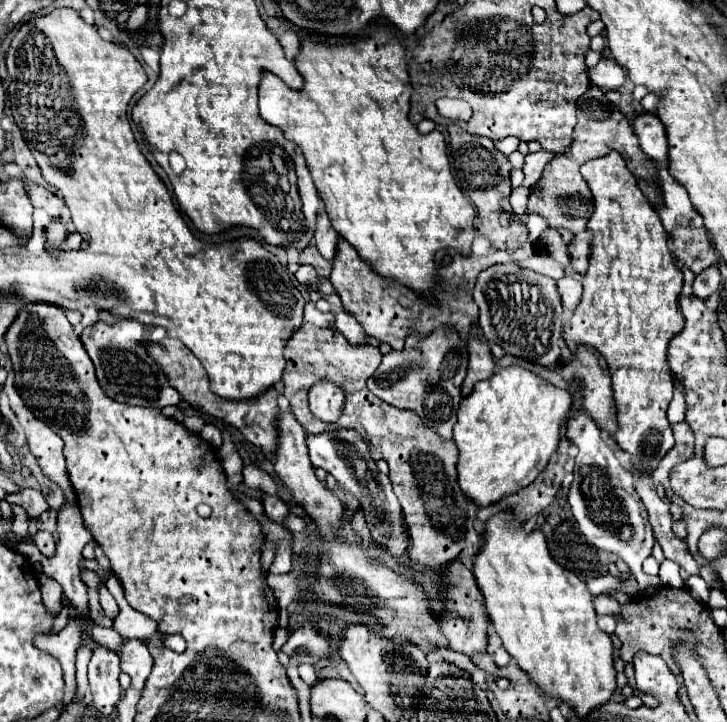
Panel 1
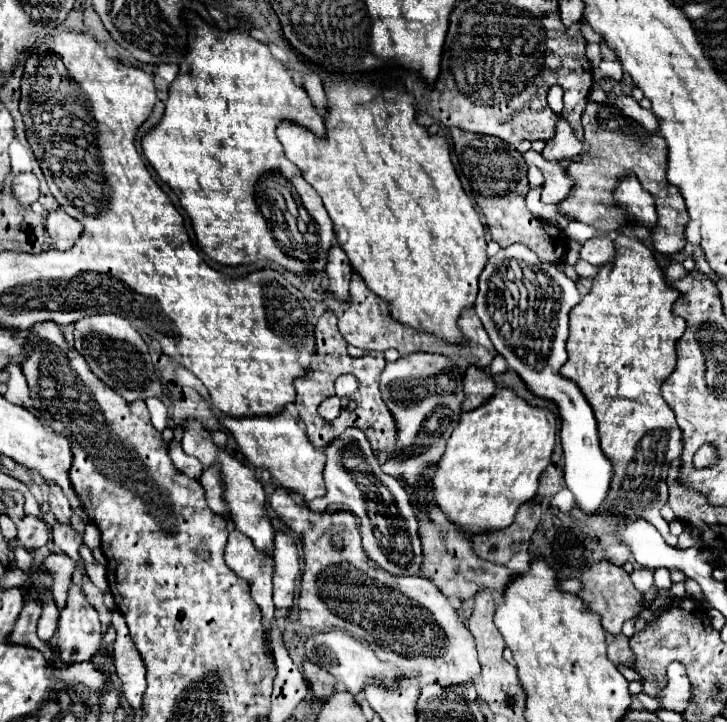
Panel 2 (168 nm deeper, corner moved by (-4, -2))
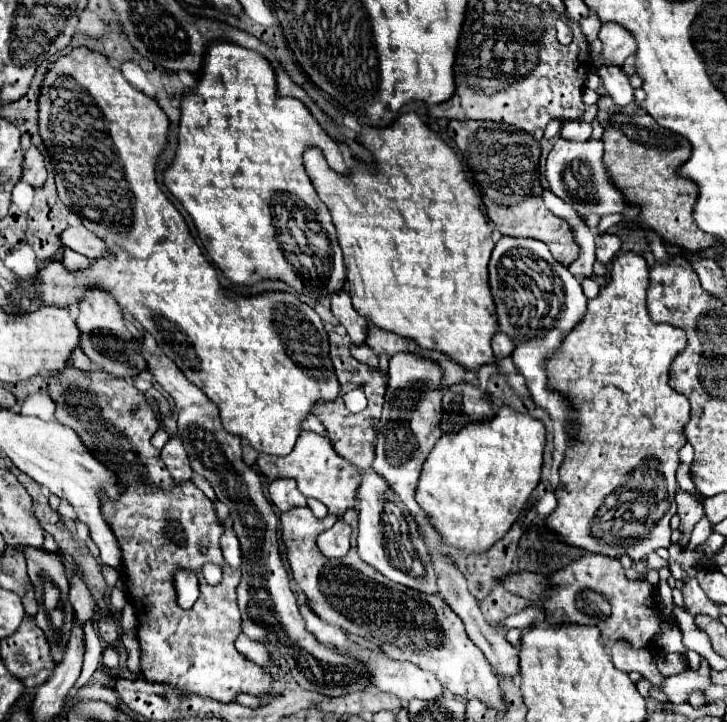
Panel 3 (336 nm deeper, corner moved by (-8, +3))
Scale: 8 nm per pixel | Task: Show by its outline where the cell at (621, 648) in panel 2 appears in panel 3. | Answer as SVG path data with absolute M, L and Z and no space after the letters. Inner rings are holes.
M618 643L610 649L612 663L616 669L622 669L626 673L638 671L652 683L652 697L660 703L668 703L668 697L662 691L664 677L656 669L656 657L650 649L632 649L628 643Z

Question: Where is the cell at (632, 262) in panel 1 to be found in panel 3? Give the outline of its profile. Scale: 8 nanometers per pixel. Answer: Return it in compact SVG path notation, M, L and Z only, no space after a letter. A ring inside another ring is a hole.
M624 253L620 255L614 265L612 265L612 273L610 273L610 281L608 285L598 293L596 299L588 301L588 313L584 317L584 323L580 323L580 327L574 327L568 337L560 343L560 347L550 355L550 359L546 361L546 377L548 377L548 389L564 393L568 397L568 401L572 403L574 411L576 411L576 423L572 421L570 427L566 427L566 453L564 453L564 461L560 463L560 485L554 489L554 495L558 499L558 507L546 517L544 525L548 531L556 533L560 537L562 543L578 547L578 549L586 549L590 553L590 541L588 535L596 537L598 541L606 543L606 545L624 545L630 539L646 539L650 535L650 549L642 549L642 555L648 555L660 547L668 549L670 547L670 519L676 513L676 501L674 501L674 493L676 493L676 479L674 473L680 465L678 461L678 451L686 445L684 439L684 427L688 423L688 413L690 413L690 403L688 399L684 399L684 395L678 395L670 385L668 385L668 369L672 365L672 359L676 359L676 355L680 353L680 349L686 347L686 335L684 331L672 327L672 325L656 325L652 323L652 319L648 317L648 309L646 309L646 289L648 289L648 265L644 261L642 255L636 253Z

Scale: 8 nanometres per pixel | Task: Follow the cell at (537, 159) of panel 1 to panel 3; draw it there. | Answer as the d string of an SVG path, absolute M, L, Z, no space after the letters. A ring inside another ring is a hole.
M566 121L562 127L562 137L572 141L586 141L590 139L592 125L586 121Z

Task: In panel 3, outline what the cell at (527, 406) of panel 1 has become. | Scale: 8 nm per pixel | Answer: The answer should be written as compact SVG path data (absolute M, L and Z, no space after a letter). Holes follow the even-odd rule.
M502 407L498 415L490 421L470 423L460 433L440 437L422 467L416 487L416 503L420 503L424 515L428 517L430 525L440 533L442 541L466 553L484 553L498 539L502 539L522 513L530 493L540 481L544 443L544 425L538 419L512 411L510 407Z

